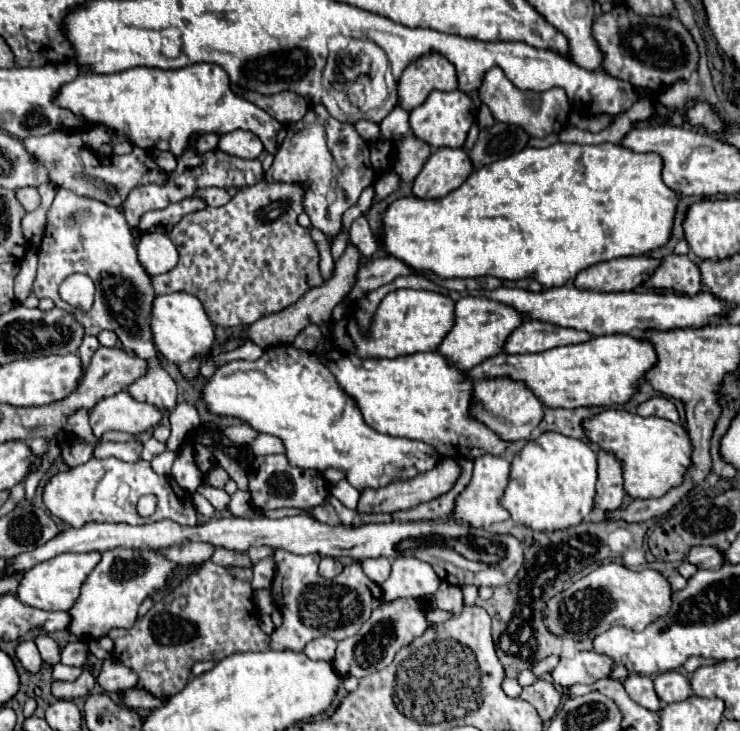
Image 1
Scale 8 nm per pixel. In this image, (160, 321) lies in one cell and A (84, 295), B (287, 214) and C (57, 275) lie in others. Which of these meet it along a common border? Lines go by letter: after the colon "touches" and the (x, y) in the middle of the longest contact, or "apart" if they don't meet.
A: apart
B: touches (197, 299)
C: touches (150, 326)

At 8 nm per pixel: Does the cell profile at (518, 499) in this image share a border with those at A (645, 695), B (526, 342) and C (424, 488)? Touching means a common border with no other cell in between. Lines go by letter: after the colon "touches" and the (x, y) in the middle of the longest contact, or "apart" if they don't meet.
A: apart
B: apart
C: apart

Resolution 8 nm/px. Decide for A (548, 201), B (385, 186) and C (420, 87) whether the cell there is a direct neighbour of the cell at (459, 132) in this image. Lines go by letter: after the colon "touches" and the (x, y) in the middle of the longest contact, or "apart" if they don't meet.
A: apart
B: apart
C: touches (429, 94)

